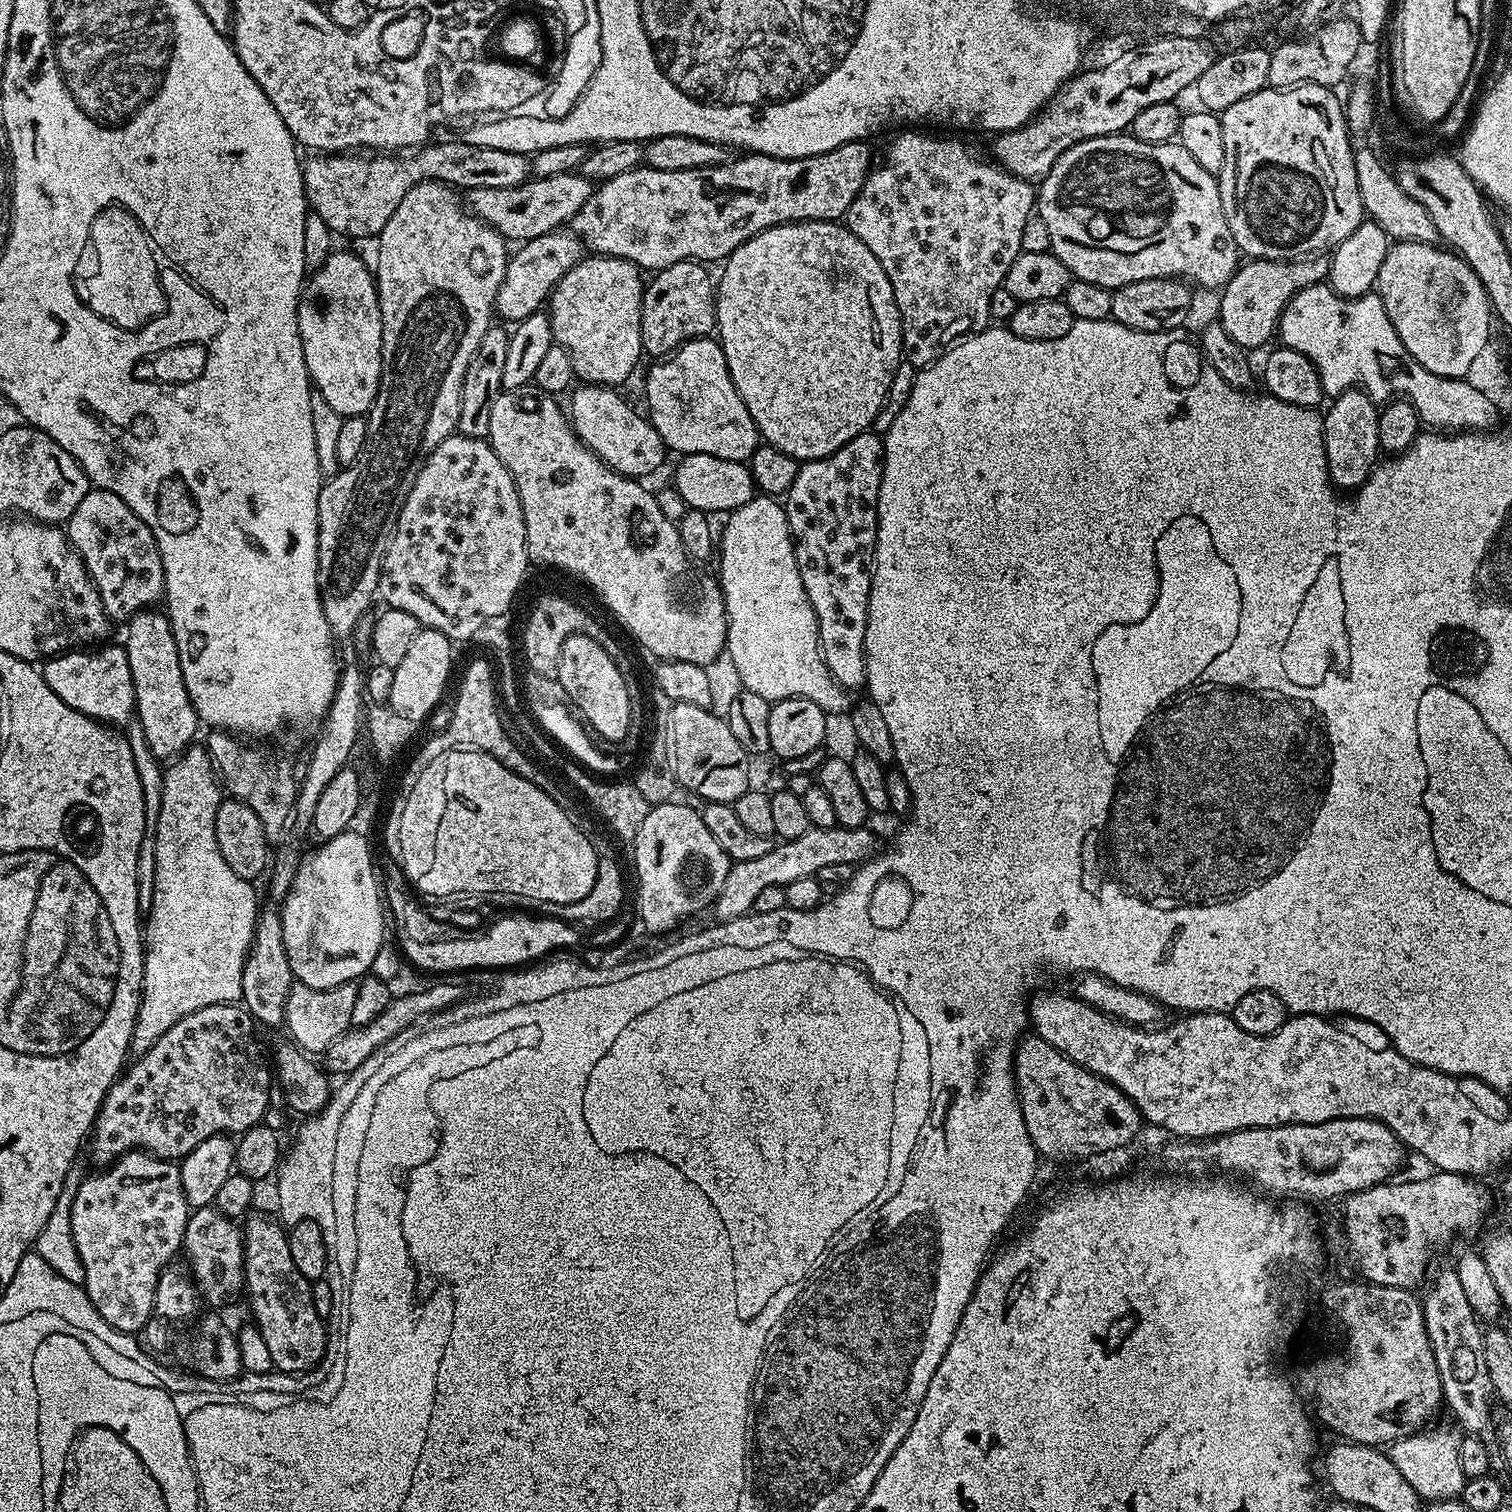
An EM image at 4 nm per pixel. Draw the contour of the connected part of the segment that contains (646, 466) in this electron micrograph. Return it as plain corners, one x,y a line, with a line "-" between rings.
581,383
579,387
571,393
571,396
573,395
572,412
570,408
570,423
572,429
576,431
576,437
579,438
607,468
614,469
618,474
633,478
645,478
644,476
650,475
651,472
658,471
664,464
666,445
647,415
640,413
639,416
639,414
616,393
619,391
617,391
615,387
586,383

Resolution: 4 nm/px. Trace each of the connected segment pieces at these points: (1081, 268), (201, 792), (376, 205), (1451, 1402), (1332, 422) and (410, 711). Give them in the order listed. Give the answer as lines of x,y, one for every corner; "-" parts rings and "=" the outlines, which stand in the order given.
1117,134
1114,136
1099,136
1090,138
1086,142
1078,142
1066,154
1062,154
1054,162
1054,166
1044,175
1044,179
1038,184
1038,215
1042,222
1050,230
1050,242
1052,243
1052,255
1060,259
1069,272
1077,280
1094,282
1103,288
1117,289
1134,282
1143,280
1167,280
1169,278
1189,278
1191,283
1201,288
1223,289
1242,260
1242,253
1236,247
1234,234
1230,234
1230,226
1226,222
1226,214
1222,210
1222,198
1220,197
1220,186
1217,177
1210,175
1178,142
1167,144
1151,144
1135,140
1131,134
=
190,746
163,769
162,802
158,810
158,834
154,846
156,873
152,911
147,913
146,927
142,932
144,942
144,990
140,1009
132,1031
133,1057
146,1054
174,1022
194,1010
215,1004
230,1004
242,997
242,974
252,935
256,929
256,892
253,881
238,878
214,838
214,818
222,799
222,785
212,760
204,746
=
464,138
458,140
444,140
441,144
435,142
429,143
427,146
421,147
419,150
413,151
411,154
316,154
311,157
313,160
303,165
304,169
304,192
308,196
308,207
311,211
318,214
318,218
322,218
322,222
326,222
326,226
337,237
340,236
372,236
379,237
382,226
386,226
386,222
390,222
390,214
394,214
394,210
398,210
398,202
402,202
402,198
406,198
406,194
416,184
421,184
424,180
437,180
439,184
451,184
457,190
467,190
470,188
489,188
490,190
498,190
506,186
518,186
523,184
530,176
530,160
529,157
522,154
510,154
510,150
490,150
490,146
470,146
=
1448,1266
1442,1270
1440,1268
1423,1292
1425,1330
1437,1362
1443,1403
1456,1415
1456,1420
1464,1427
1465,1433
1488,1438
1488,1435
1491,1432
1493,1435
1494,1432
1494,1393
1490,1382
1490,1370
1486,1370
1481,1321
1470,1308
1470,1303
1466,1302
1466,1293
1462,1290
1455,1267
=
1349,388
1341,396
1335,397
1327,408
1328,412
1323,413
1323,418
1328,478
1340,490
1361,488
1368,481
1368,476
1376,467
1378,457
1381,455
1378,442
1380,412
1377,401
1369,398
1359,388
=
421,627
408,652
402,657
402,662
398,662
394,668
394,686
390,686
387,707
413,722
426,719
435,710
448,684
448,675
452,672
452,648
453,641
448,640
446,634
433,628

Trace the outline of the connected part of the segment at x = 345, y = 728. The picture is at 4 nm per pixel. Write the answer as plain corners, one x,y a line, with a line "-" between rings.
345,667
340,674
340,681
336,683
336,694
332,704
328,707
328,715
319,725
320,737
308,756
308,765
304,768
304,781
299,781
299,792
296,795
296,803
292,808
291,821
296,824
296,832
303,836
309,835
314,818
314,809
318,807
318,798
322,790
326,790
338,774
338,770
349,767
352,751
356,748
356,739
362,736
362,721
366,716
366,693
364,691
365,673
356,668

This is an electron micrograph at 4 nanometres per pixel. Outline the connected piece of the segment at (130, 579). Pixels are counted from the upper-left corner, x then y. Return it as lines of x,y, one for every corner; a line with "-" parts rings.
93,487
66,521
66,535
86,566
109,621
126,622
135,612
143,612
161,603
164,571
158,542
150,526
146,526
146,522
142,522
142,518
118,498
118,494

